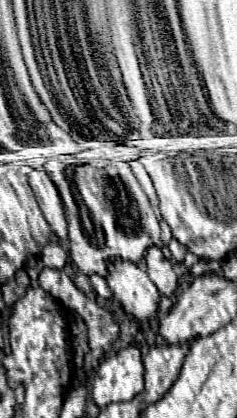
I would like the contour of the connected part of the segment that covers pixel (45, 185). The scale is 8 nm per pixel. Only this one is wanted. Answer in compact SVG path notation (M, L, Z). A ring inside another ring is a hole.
M45 169L31 171L29 185L37 197L37 203L43 211L47 223L55 231L55 235L59 239L67 239L67 223L65 223L65 215L63 215L63 203L57 193L57 187L53 185L53 181L45 173Z

